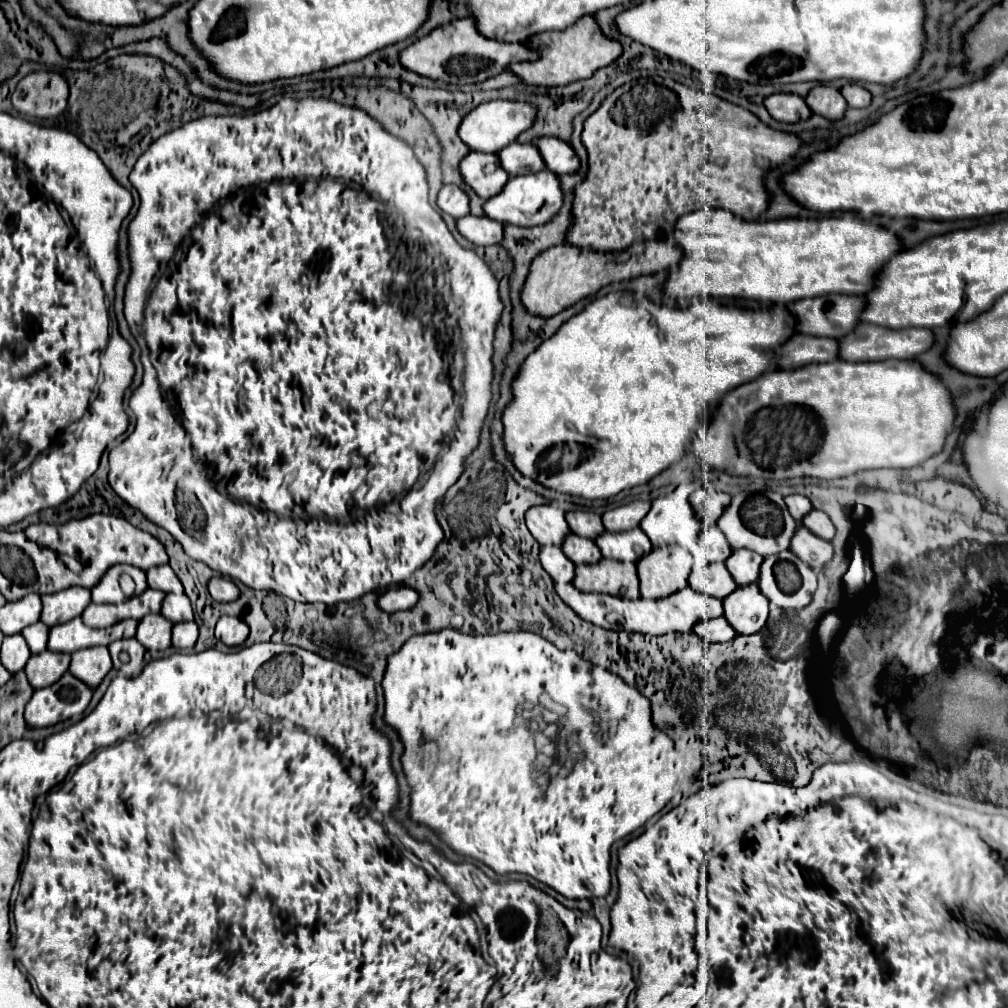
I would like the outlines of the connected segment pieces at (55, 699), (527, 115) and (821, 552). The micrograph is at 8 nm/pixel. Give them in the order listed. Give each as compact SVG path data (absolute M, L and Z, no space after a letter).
M66 672L56 684L34 690L24 712L26 724L32 728L46 728L80 716L90 704L90 698L92 690Z
M492 100L492 102L476 106L472 112L468 112L462 118L462 122L458 126L458 136L472 152L490 152L490 154L494 154L500 148L514 142L520 132L530 128L532 120L534 120L534 114L536 114L536 110L526 102Z
M800 524L796 530L796 536L792 538L792 548L790 548L802 562L806 562L810 568L820 570L832 560L832 544L826 540L820 540L812 532L806 532L806 528Z

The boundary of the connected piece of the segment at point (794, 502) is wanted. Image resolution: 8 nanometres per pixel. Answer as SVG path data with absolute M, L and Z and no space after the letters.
M794 494L794 496L786 496L786 504L788 504L788 510L792 514L794 520L802 522L802 518L812 510L812 504L806 496L800 496L800 494Z

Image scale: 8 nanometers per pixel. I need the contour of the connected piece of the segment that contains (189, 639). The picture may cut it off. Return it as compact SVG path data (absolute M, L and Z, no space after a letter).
M180 622L172 628L172 646L174 648L192 648L198 640L196 622Z

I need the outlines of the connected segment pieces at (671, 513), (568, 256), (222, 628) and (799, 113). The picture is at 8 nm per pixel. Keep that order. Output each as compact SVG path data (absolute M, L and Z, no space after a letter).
M682 484L674 492L652 502L652 508L640 528L656 548L674 544L680 536L700 536L704 532L704 522L696 518L696 512L688 502L688 496L694 490L696 484Z
M650 240L640 246L632 244L628 250L614 254L600 254L600 252L592 252L590 248L580 250L568 244L560 244L540 252L532 260L530 274L526 276L526 282L520 292L520 300L532 316L552 318L564 308L576 304L578 300L596 294L602 286L668 270L676 266L678 260L680 260L680 250L666 240Z
M222 616L216 624L216 638L226 646L240 646L248 638L248 626L240 618Z
M772 94L764 100L766 110L778 122L800 122L810 118L810 108L804 104L804 98L796 94Z

